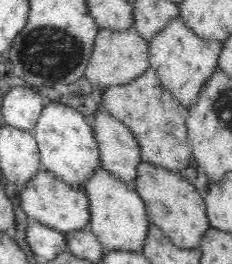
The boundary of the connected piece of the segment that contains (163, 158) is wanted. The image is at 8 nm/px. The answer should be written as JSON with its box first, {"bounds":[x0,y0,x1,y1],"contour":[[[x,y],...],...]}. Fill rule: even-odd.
{"bounds":[101,69,192,171],"contour":[[[153,69],[145,70],[135,79],[125,85],[106,87],[102,92],[101,107],[121,120],[133,132],[136,142],[140,144],[139,150],[143,163],[170,171],[187,168],[192,156],[186,127],[188,107],[163,88]]]}

